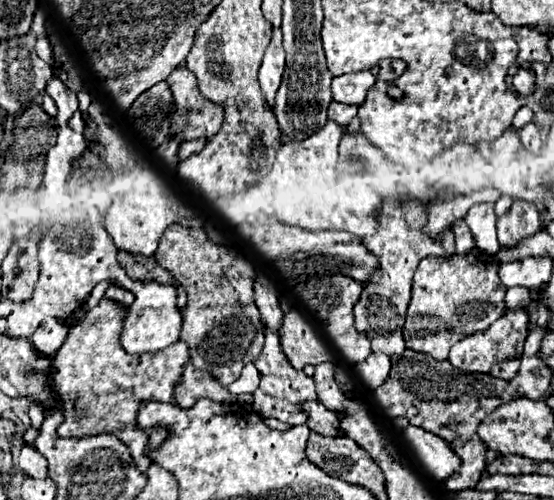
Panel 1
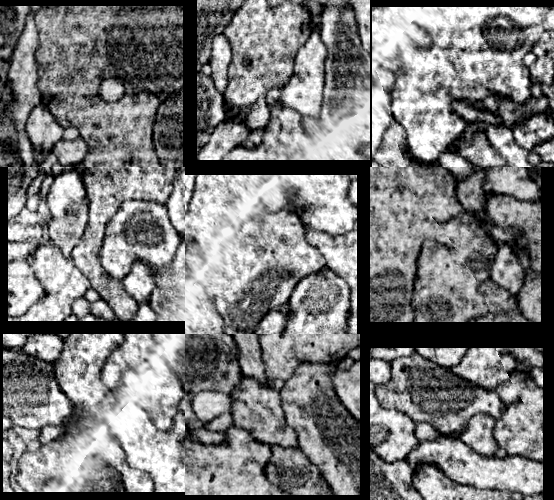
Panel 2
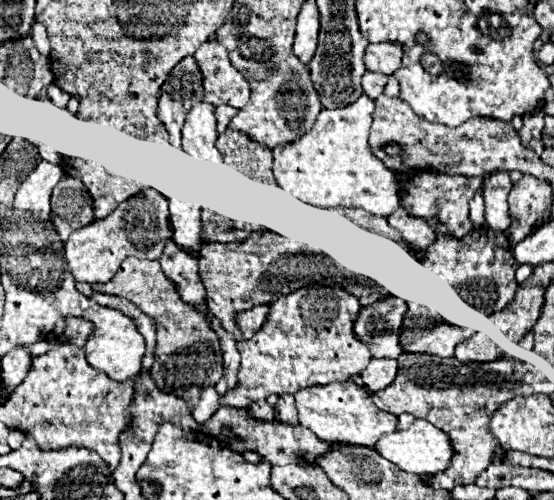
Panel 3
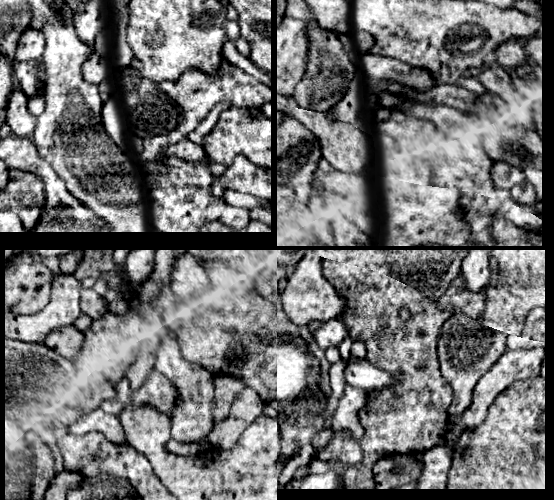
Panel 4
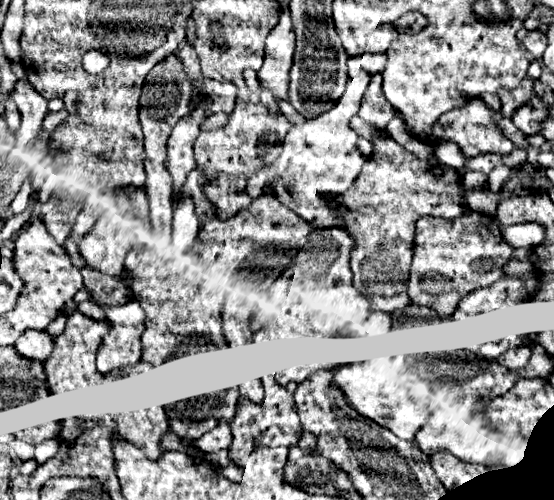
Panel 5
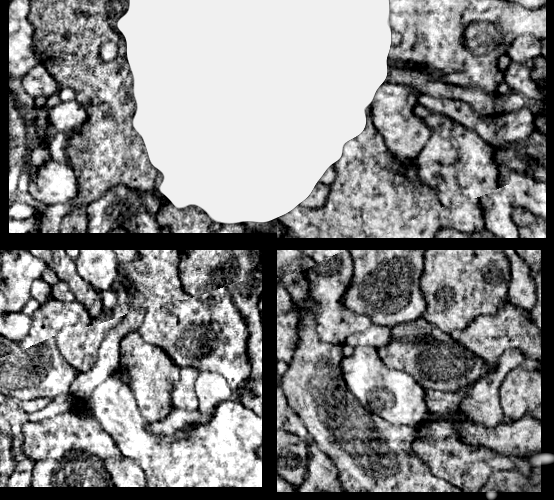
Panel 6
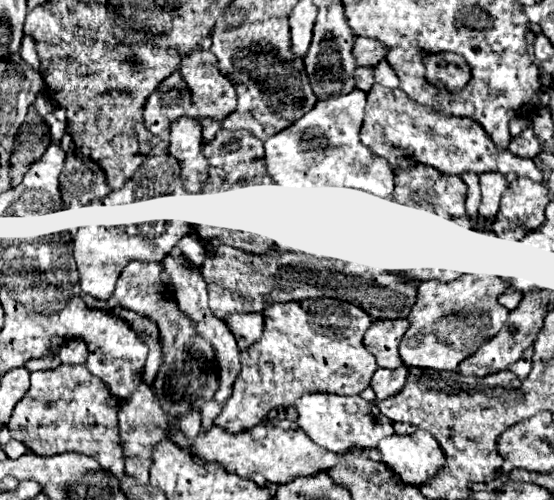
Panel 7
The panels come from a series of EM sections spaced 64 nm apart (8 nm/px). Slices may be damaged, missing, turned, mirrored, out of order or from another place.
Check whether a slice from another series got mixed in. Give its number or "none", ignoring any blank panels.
none

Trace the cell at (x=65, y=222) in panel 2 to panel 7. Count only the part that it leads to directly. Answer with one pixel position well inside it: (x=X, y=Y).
(x=82, y=179)

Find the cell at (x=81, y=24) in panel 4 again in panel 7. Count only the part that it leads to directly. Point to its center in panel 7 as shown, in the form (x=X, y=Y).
(x=315, y=348)

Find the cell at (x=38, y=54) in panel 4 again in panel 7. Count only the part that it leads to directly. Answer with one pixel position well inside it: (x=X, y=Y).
(x=246, y=328)

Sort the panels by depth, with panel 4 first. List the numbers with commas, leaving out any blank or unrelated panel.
4, 6, 2, 5, 1, 3, 7

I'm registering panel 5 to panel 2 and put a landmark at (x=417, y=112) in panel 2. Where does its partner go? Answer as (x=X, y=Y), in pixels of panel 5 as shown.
(x=411, y=92)

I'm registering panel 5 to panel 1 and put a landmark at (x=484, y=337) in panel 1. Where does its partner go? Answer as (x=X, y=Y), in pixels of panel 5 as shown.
(x=489, y=293)

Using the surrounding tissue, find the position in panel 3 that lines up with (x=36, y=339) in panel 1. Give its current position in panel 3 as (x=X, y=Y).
(x=12, y=358)

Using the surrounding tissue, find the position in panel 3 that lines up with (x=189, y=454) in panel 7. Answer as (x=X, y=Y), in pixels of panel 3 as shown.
(x=188, y=432)

